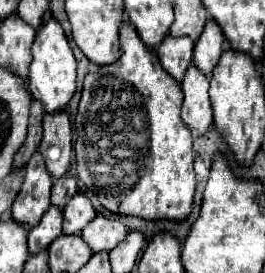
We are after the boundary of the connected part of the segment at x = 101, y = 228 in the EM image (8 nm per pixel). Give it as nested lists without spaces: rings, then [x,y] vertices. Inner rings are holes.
[[[95,217],[81,233],[83,239],[87,239],[87,245],[93,253],[99,251],[111,251],[115,249],[127,235],[125,225],[121,225],[119,219],[113,217]]]

